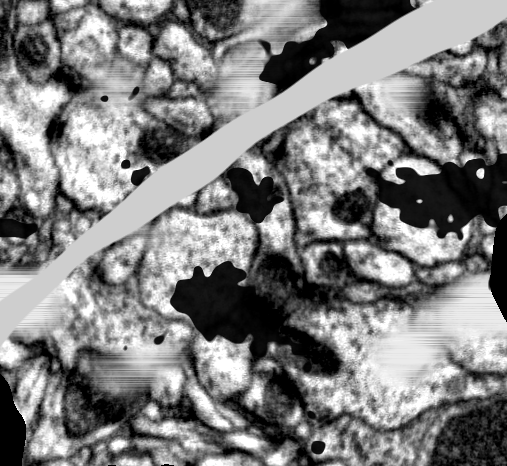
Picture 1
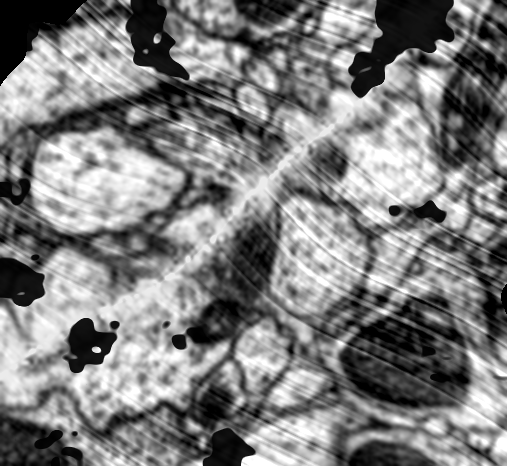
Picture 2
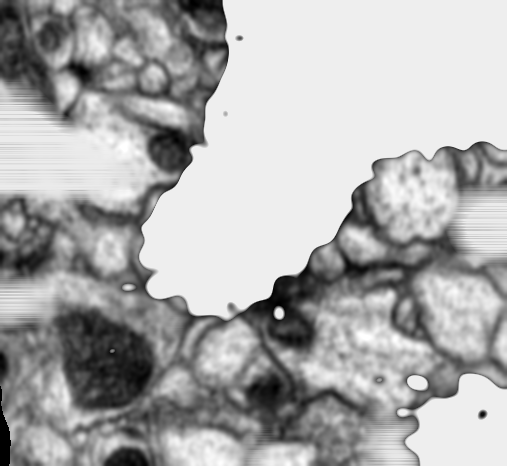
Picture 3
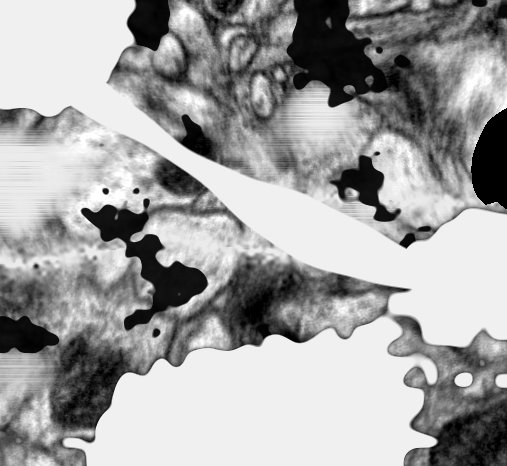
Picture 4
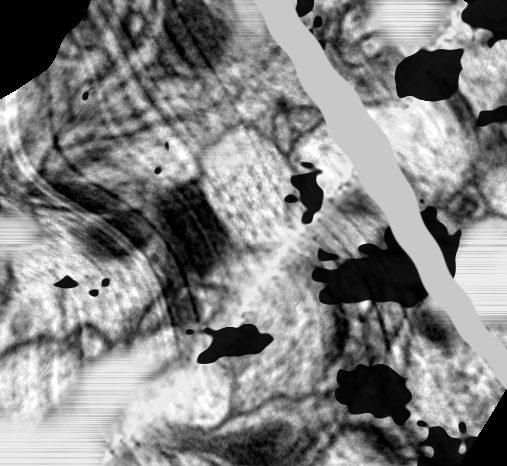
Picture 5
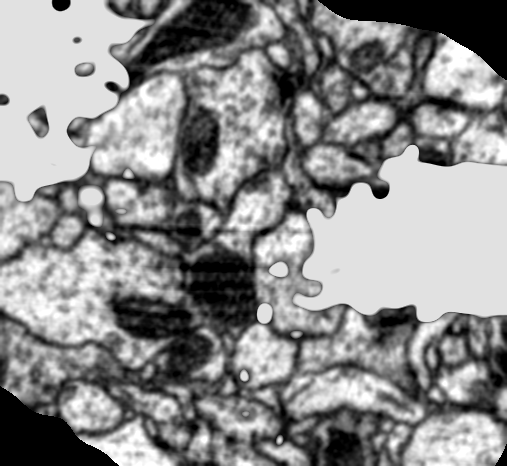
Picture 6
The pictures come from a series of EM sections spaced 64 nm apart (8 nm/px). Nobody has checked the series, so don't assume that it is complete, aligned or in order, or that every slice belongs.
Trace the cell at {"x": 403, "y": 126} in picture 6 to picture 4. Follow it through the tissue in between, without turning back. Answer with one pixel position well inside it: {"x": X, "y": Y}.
{"x": 171, "y": 56}

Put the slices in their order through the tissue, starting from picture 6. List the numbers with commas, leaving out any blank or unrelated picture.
6, 5, 1, 4, 3, 2

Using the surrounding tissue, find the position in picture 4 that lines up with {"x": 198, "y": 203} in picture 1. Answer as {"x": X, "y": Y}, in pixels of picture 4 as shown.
{"x": 196, "y": 204}

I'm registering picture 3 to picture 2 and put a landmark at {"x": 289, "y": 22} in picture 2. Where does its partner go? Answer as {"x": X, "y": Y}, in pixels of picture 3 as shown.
{"x": 193, "y": 27}

